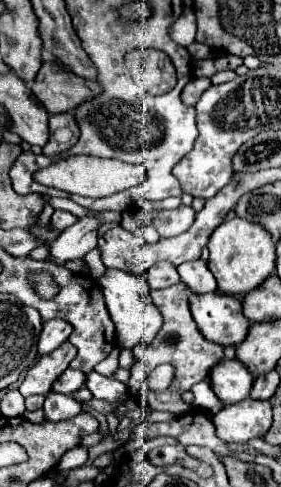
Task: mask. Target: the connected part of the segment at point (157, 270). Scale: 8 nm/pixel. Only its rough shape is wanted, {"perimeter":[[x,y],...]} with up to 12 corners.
{"perimeter":[[156,262],[148,270],[150,288],[180,282],[176,266]]}

